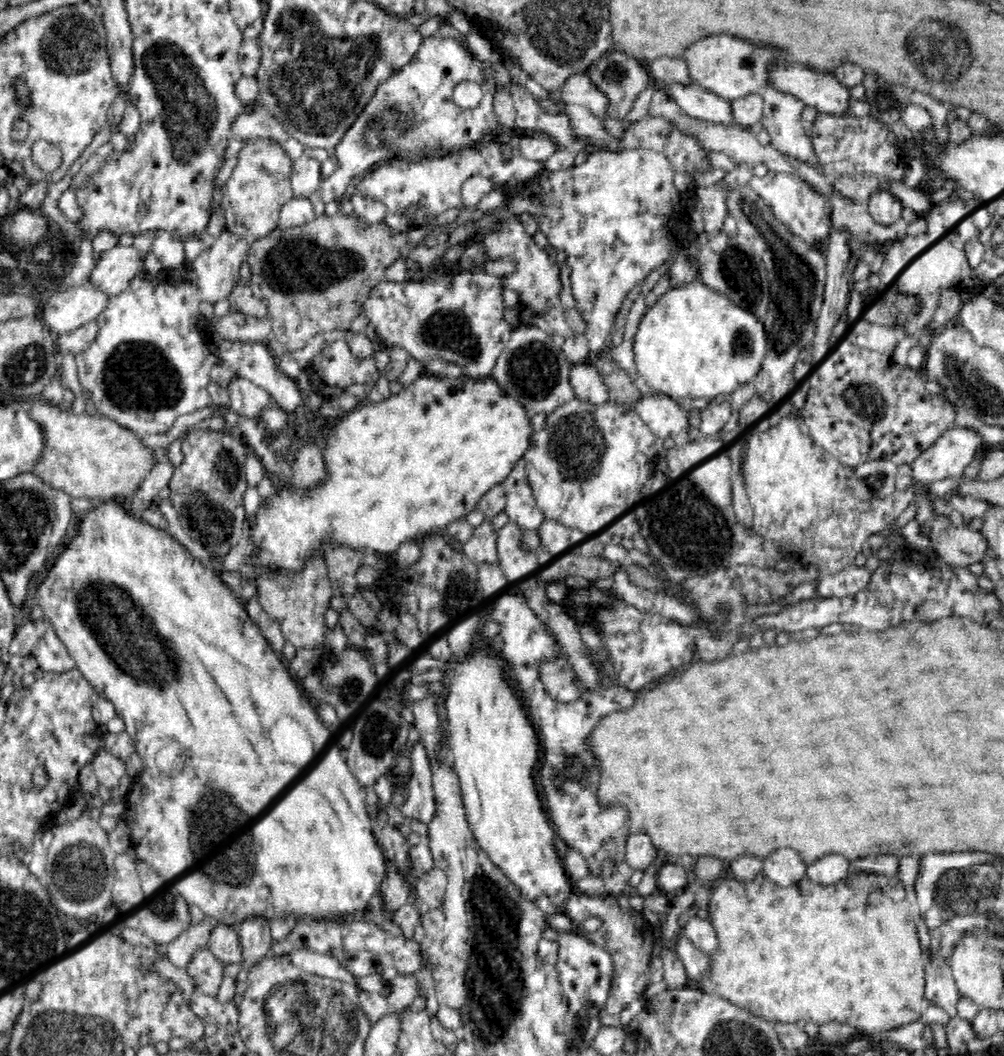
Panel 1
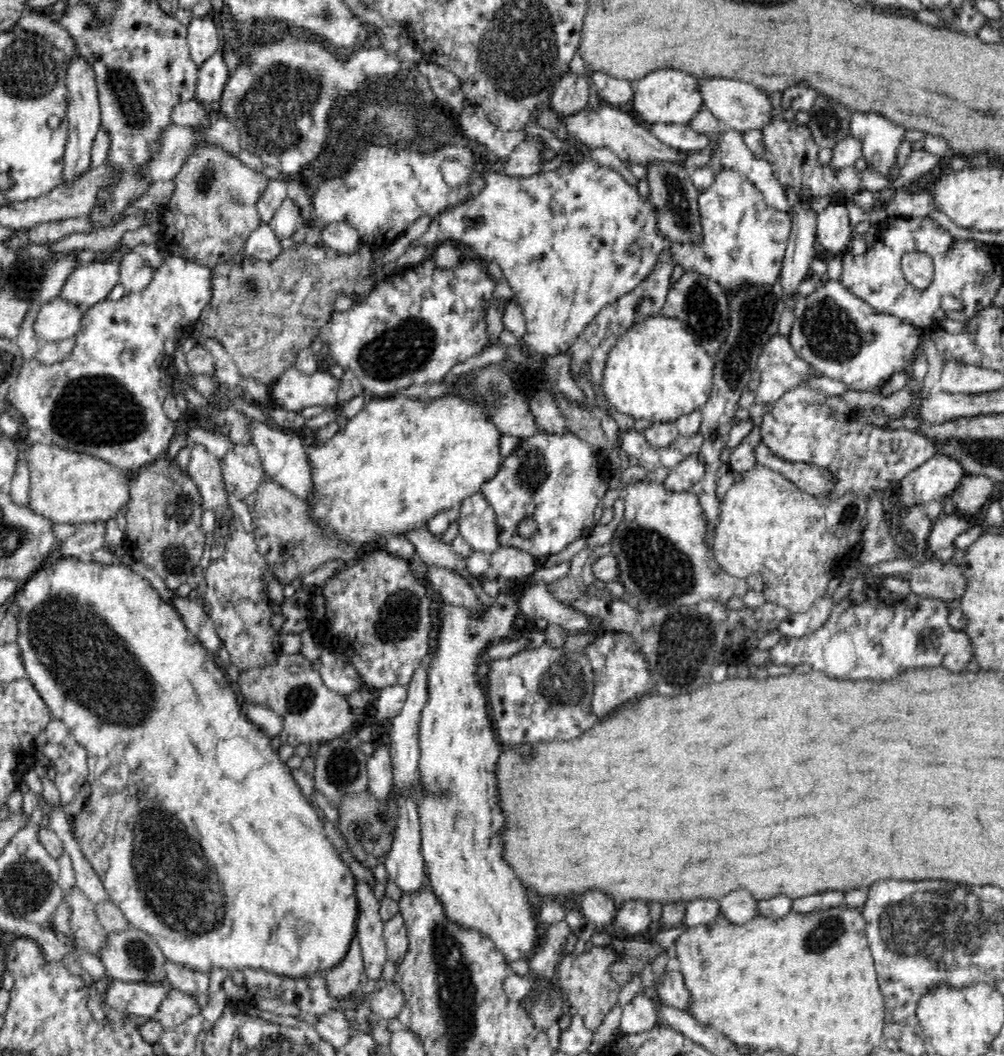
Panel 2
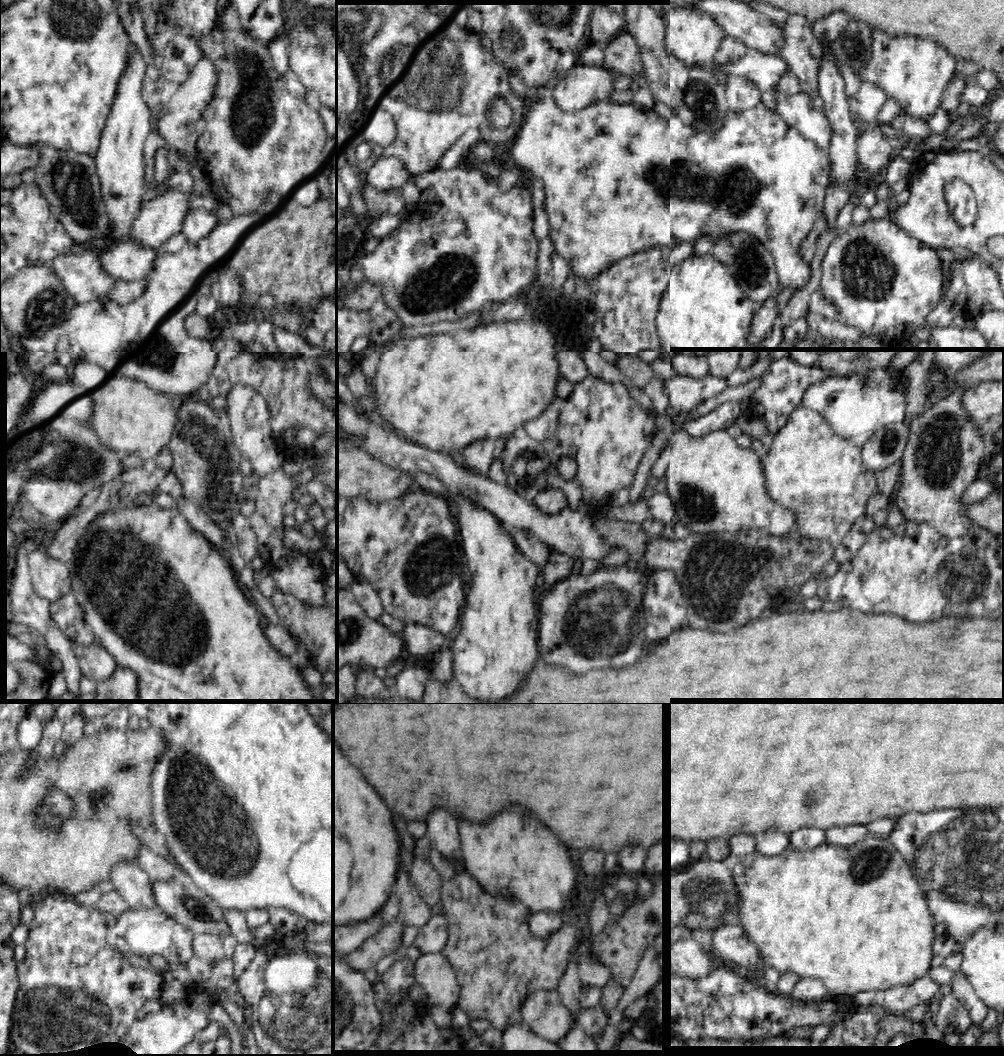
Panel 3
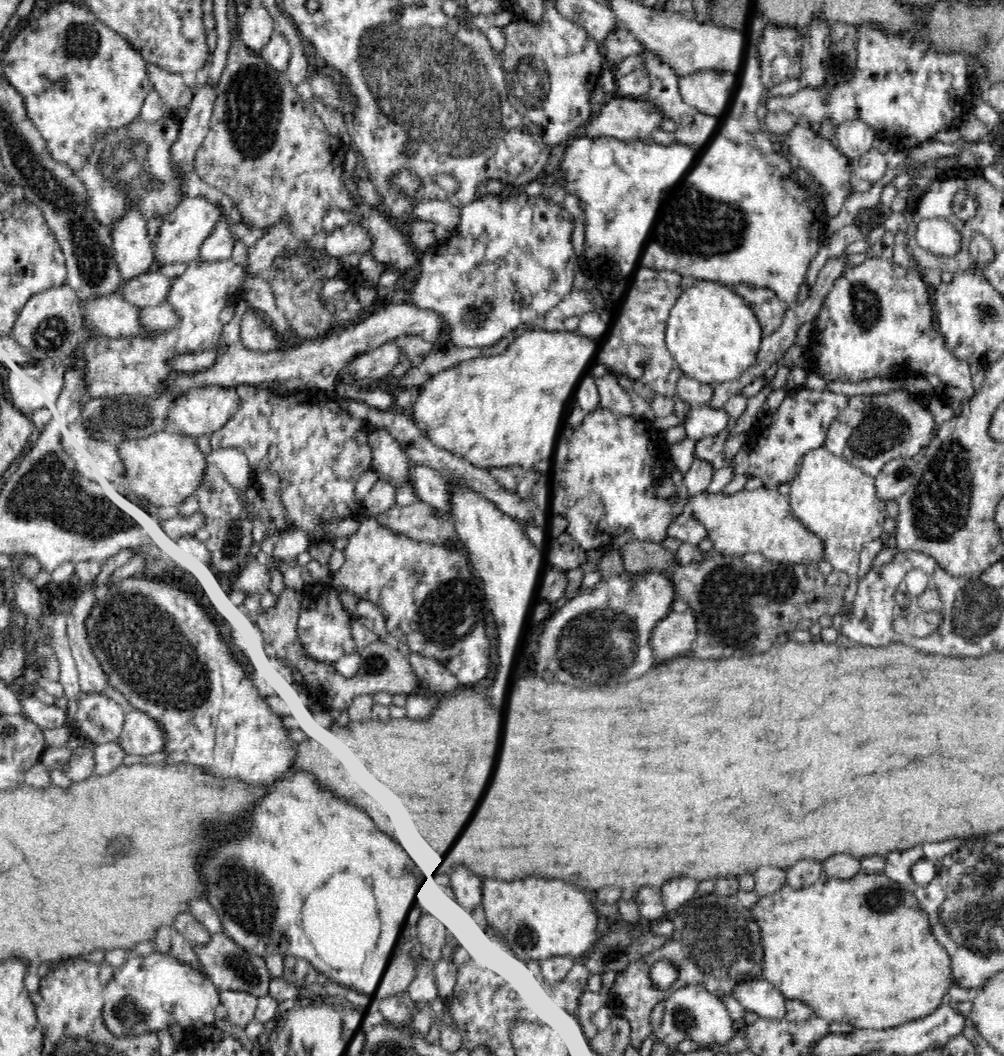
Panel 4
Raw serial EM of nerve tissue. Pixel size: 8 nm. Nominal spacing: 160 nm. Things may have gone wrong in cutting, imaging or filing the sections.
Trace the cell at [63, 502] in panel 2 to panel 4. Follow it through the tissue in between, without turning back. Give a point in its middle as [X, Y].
[164, 468]

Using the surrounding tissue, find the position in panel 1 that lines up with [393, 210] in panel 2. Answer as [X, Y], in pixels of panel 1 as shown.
[437, 185]

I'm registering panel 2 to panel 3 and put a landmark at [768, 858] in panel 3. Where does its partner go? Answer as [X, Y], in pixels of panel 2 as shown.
[730, 928]

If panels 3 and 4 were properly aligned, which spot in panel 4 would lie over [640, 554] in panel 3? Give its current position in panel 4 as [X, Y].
[639, 576]

